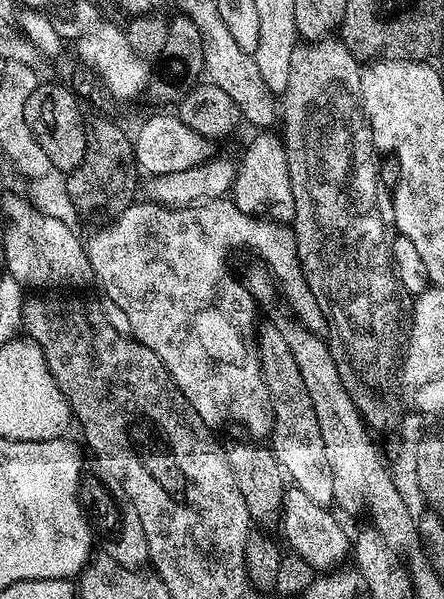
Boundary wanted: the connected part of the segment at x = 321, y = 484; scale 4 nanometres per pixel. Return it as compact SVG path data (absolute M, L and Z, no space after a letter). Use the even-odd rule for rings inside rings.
M271 320L260 321L258 323L255 336L255 352L259 356L259 367L261 376L265 380L265 388L271 397L273 410L275 412L275 427L272 428L269 435L269 448L275 454L275 459L283 467L286 477L291 478L298 489L309 496L316 504L330 507L335 502L335 493L333 492L333 476L325 456L325 444L321 440L321 427L317 425L317 412L313 412L313 400L309 400L309 391L305 388L305 379L297 368L293 357L293 351L288 347L284 337L278 332Z

